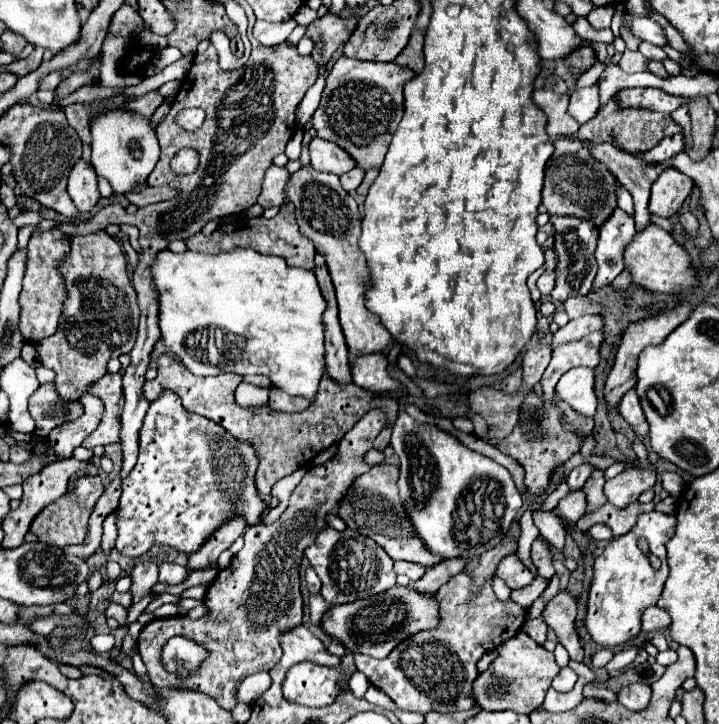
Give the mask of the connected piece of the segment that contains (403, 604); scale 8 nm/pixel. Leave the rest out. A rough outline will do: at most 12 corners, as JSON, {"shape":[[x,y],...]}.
{"shape":[[394,585],[332,607],[322,629],[384,659],[438,625],[438,603]]}

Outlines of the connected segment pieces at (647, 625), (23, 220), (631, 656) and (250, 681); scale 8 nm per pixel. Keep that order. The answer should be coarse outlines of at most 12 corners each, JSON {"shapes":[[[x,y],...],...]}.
{"shapes":[[[648,607],[642,615],[642,631],[666,629],[670,615],[660,607]],[[26,211],[14,219],[18,227],[38,225],[44,215]],[[640,647],[623,648],[608,663],[608,673],[620,671],[636,658]],[[268,673],[248,675],[238,687],[238,703],[252,705],[270,687]]]}

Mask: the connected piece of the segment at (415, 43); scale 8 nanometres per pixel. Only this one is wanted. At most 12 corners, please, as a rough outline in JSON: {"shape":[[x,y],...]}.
{"shape":[[414,27],[408,45],[394,63],[424,69],[424,33]]}

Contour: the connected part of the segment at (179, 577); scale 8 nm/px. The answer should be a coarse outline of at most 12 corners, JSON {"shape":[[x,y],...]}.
{"shape":[[176,563],[160,565],[160,583],[178,585],[188,579],[188,571]]}

